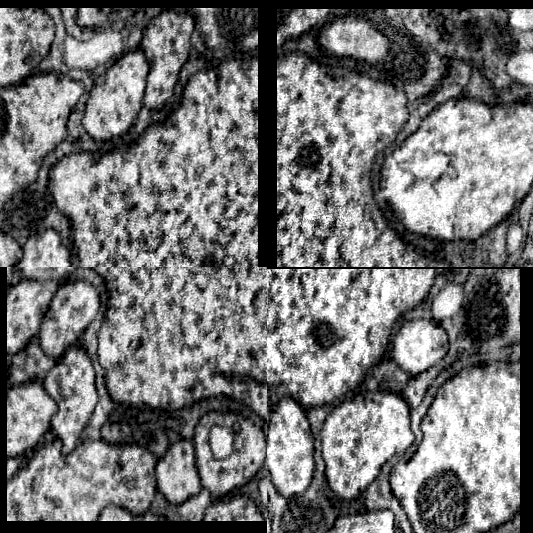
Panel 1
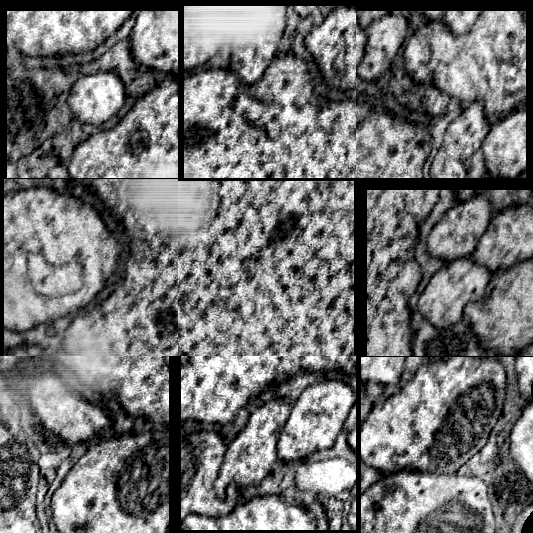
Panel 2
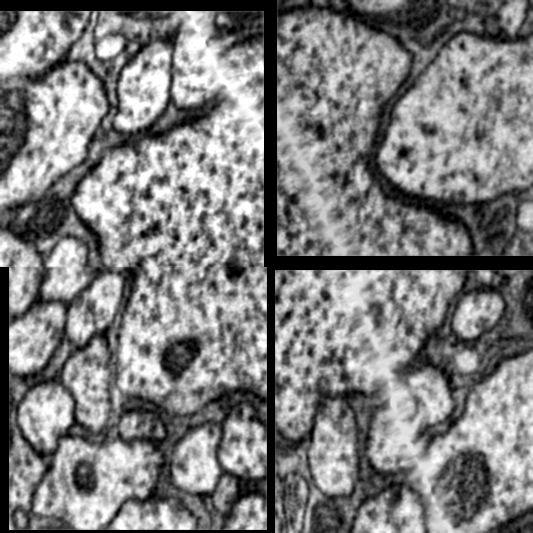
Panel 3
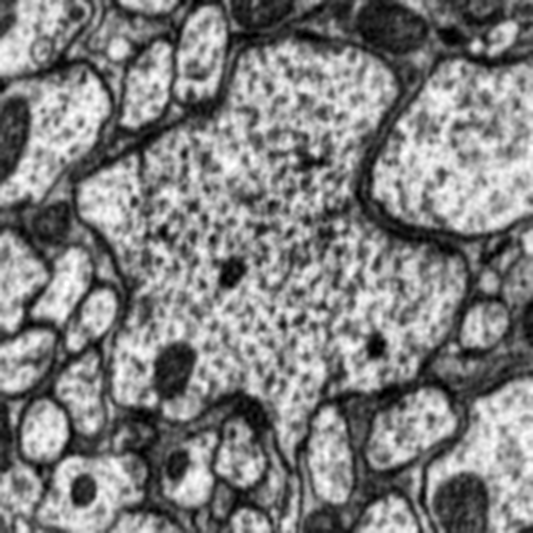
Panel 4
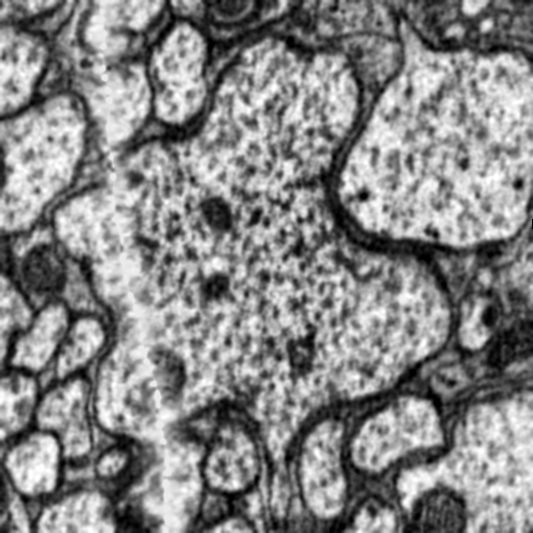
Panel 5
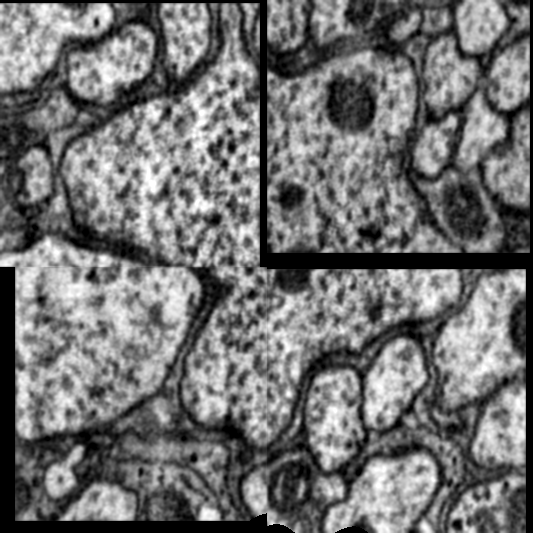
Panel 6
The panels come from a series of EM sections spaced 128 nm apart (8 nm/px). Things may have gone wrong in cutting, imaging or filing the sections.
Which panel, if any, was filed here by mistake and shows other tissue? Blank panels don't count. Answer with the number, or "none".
none

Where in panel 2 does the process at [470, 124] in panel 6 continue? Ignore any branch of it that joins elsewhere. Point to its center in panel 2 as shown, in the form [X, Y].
[442, 301]

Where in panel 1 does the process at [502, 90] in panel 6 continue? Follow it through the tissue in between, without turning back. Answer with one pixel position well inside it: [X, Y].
[13, 320]

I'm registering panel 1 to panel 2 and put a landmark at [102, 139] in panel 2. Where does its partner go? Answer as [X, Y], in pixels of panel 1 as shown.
[408, 308]

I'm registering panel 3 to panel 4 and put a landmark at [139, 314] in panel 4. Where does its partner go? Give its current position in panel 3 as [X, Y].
[146, 304]

